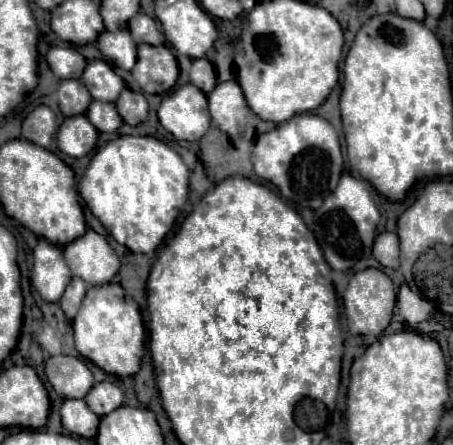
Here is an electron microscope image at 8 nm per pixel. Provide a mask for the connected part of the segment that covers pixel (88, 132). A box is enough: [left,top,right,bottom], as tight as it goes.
[56,115,98,157]

